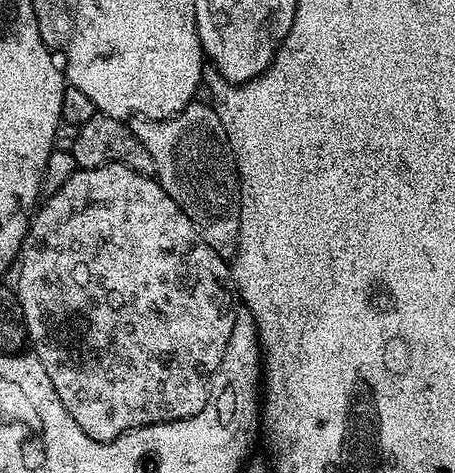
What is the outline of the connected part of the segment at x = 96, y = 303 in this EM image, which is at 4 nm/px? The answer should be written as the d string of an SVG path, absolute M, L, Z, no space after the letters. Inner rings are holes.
M109 164L108 166L98 166L97 168L89 168L88 170L76 169L73 176L69 176L69 180L65 180L65 184L61 184L61 188L56 194L50 195L36 209L28 227L27 235L23 241L23 249L19 252L17 259L17 271L19 270L19 286L17 285L17 293L19 303L21 304L21 312L23 319L27 325L27 337L29 346L34 357L38 358L39 365L45 368L47 373L47 381L53 384L53 388L57 388L57 396L61 396L61 404L65 404L65 408L69 412L69 416L73 416L73 420L77 420L77 424L87 433L93 440L98 442L112 442L114 438L121 438L127 433L129 423L132 427L151 426L155 422L176 422L182 418L192 418L197 416L197 412L201 412L201 408L205 408L207 397L211 391L211 378L217 372L217 368L221 364L221 356L225 356L225 344L229 344L229 332L233 332L233 320L237 309L237 294L231 283L231 272L228 263L225 261L224 255L219 254L213 248L209 248L209 244L205 244L205 240L199 235L198 228L191 223L189 216L185 216L185 212L177 203L171 199L162 186L154 177L138 174L133 168L122 166L121 164Z

